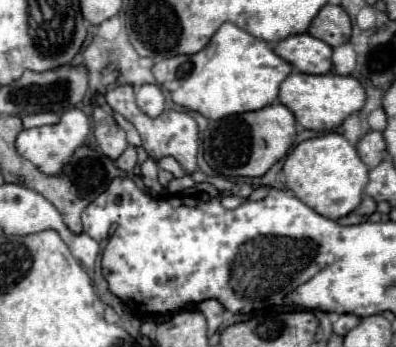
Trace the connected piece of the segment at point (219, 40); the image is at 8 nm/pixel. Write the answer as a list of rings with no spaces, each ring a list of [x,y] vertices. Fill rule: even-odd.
[[[223,23],[199,53],[163,59],[159,69],[159,85],[171,93],[171,99],[207,119],[223,119],[275,103],[281,81],[291,73],[291,65],[277,57],[265,41],[255,39],[233,23]]]

